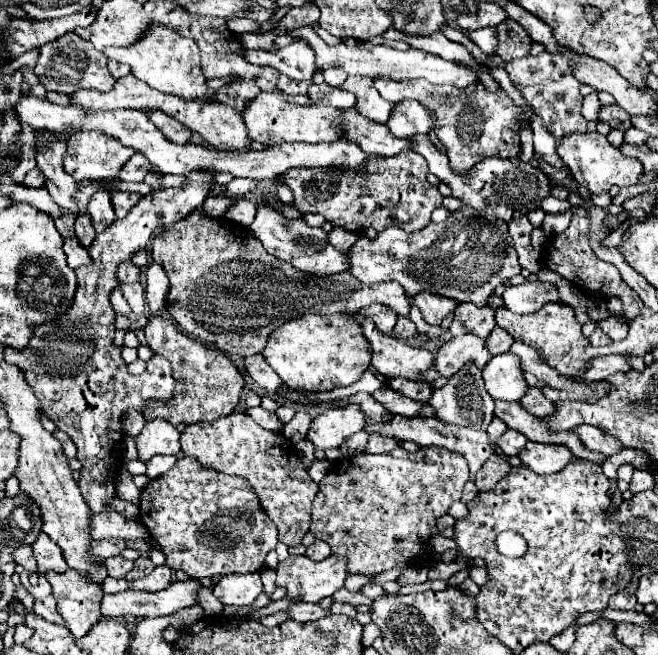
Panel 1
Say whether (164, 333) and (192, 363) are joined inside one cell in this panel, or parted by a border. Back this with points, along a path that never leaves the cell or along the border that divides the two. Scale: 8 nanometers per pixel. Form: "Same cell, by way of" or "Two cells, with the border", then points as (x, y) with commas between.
Same cell, by way of (182, 340)

